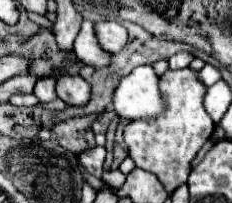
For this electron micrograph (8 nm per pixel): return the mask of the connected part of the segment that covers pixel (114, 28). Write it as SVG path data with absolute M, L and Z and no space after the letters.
M105 20L105 22L97 22L95 24L95 32L99 38L99 44L103 50L115 54L117 50L121 50L127 42L127 30L123 24L115 22L115 20Z

